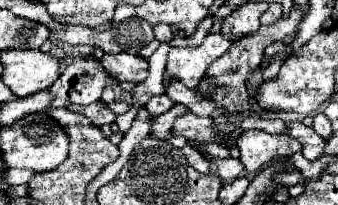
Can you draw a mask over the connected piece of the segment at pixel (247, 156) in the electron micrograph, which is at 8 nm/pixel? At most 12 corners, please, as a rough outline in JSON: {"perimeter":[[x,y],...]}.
{"perimeter":[[246,130],[238,138],[246,172],[276,156],[292,156],[300,142],[288,134]]}

